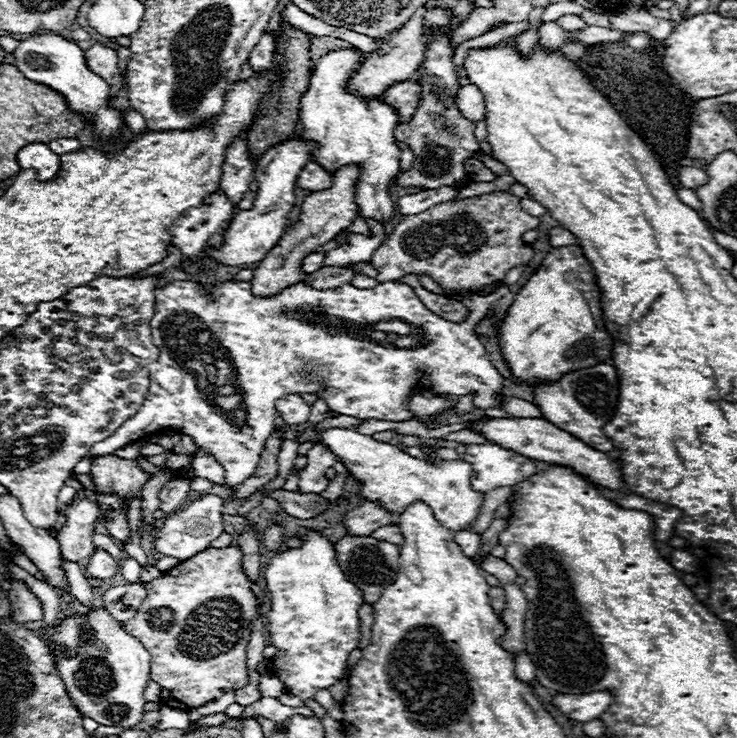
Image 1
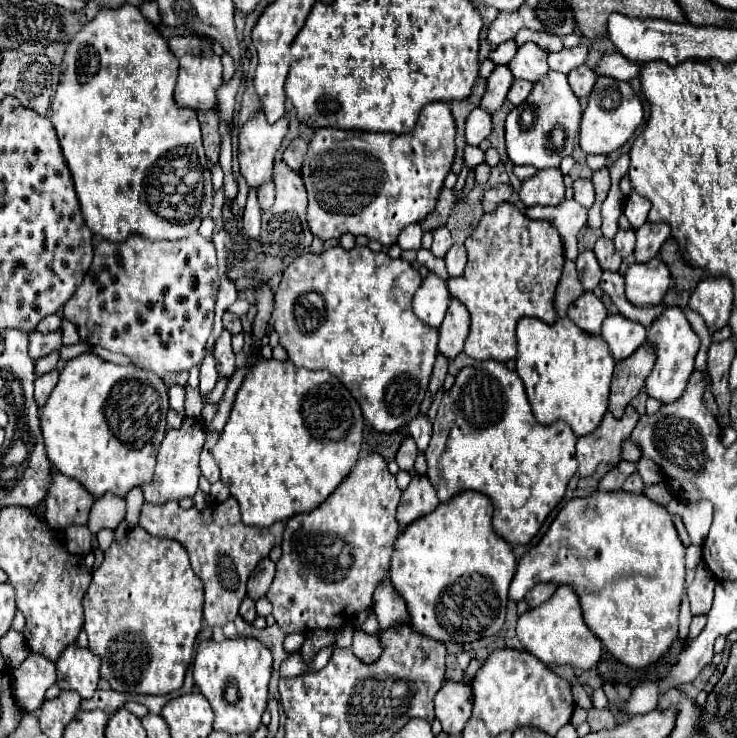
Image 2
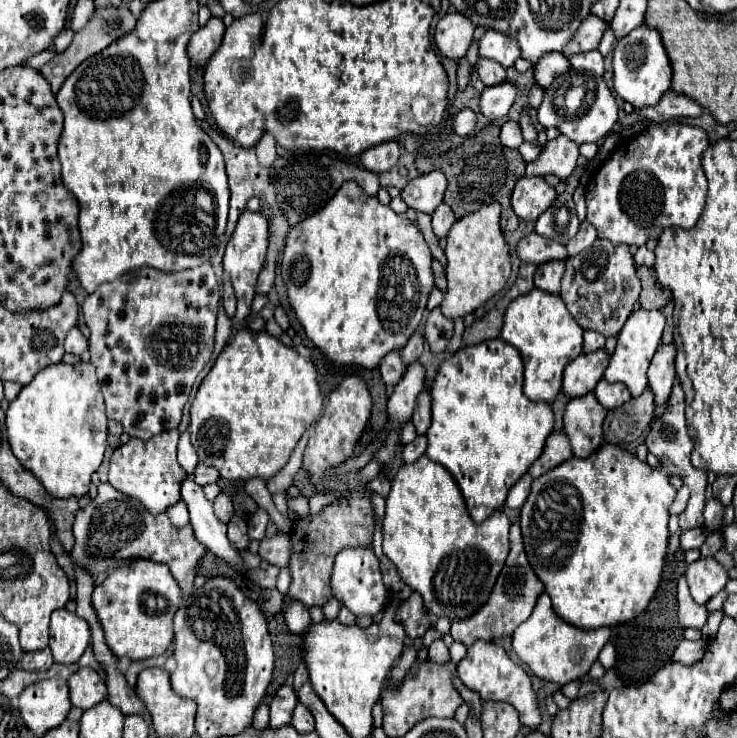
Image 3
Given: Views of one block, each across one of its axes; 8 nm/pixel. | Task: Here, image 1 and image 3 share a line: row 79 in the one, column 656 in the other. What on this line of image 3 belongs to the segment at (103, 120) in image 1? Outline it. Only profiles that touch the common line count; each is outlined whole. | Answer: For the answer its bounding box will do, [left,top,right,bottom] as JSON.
[614,24,672,108]

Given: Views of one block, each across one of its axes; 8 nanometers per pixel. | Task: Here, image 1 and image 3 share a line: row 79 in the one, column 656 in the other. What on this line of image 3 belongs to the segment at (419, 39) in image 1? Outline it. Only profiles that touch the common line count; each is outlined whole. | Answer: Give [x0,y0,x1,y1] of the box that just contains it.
[648,346,676,410]

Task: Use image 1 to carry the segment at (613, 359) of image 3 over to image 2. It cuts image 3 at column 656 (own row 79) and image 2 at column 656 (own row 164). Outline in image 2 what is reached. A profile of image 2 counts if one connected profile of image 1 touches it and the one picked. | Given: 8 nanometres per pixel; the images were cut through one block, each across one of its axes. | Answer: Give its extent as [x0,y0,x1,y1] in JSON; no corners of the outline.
[646,306,700,404]

